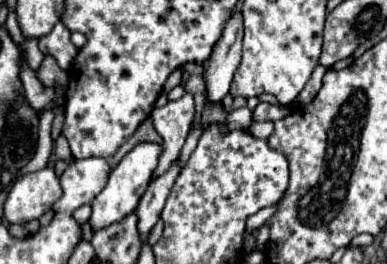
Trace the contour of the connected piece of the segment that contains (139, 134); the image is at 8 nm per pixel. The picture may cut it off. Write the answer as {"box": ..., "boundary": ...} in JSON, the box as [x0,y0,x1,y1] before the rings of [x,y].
{"box":[109,118,162,169],"boundary":[[[151,118],[143,121],[135,133],[118,149],[118,151],[109,158],[109,165],[113,169],[121,161],[121,159],[130,152],[139,142],[156,142],[162,144],[162,138],[157,134]]]}

